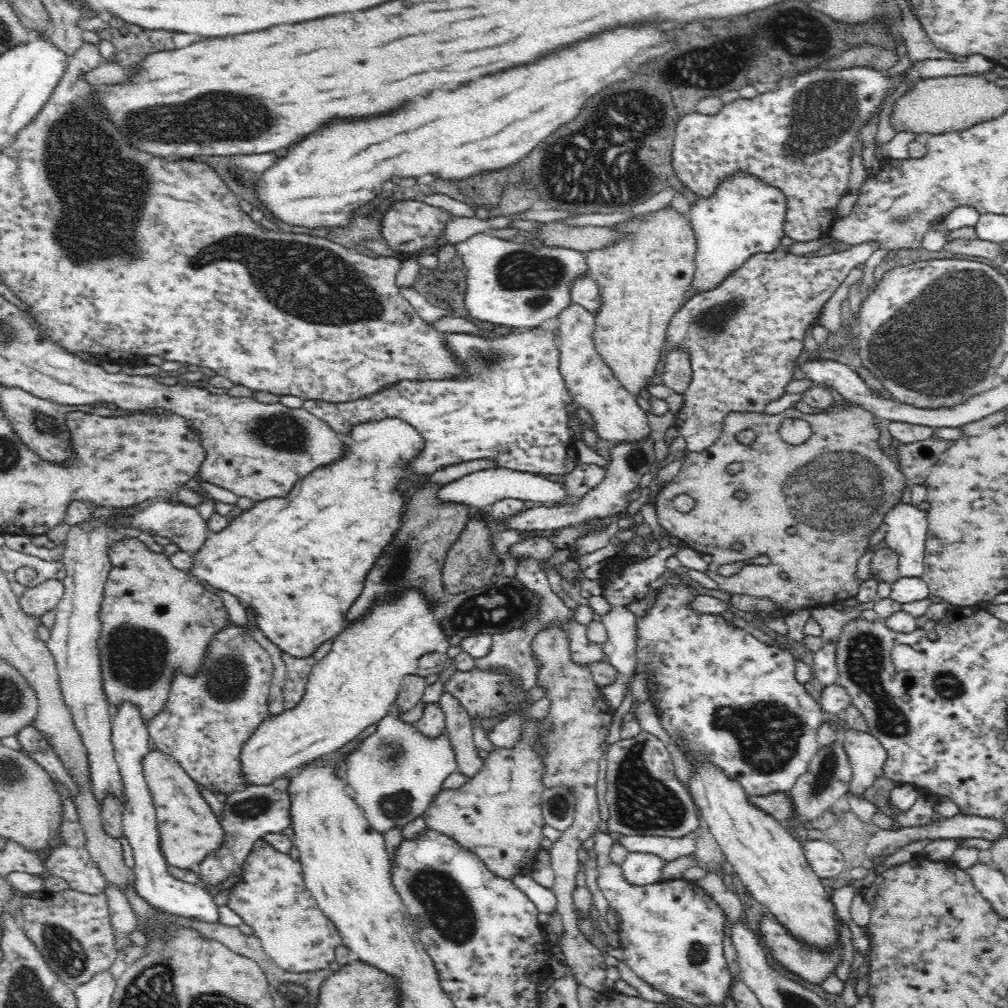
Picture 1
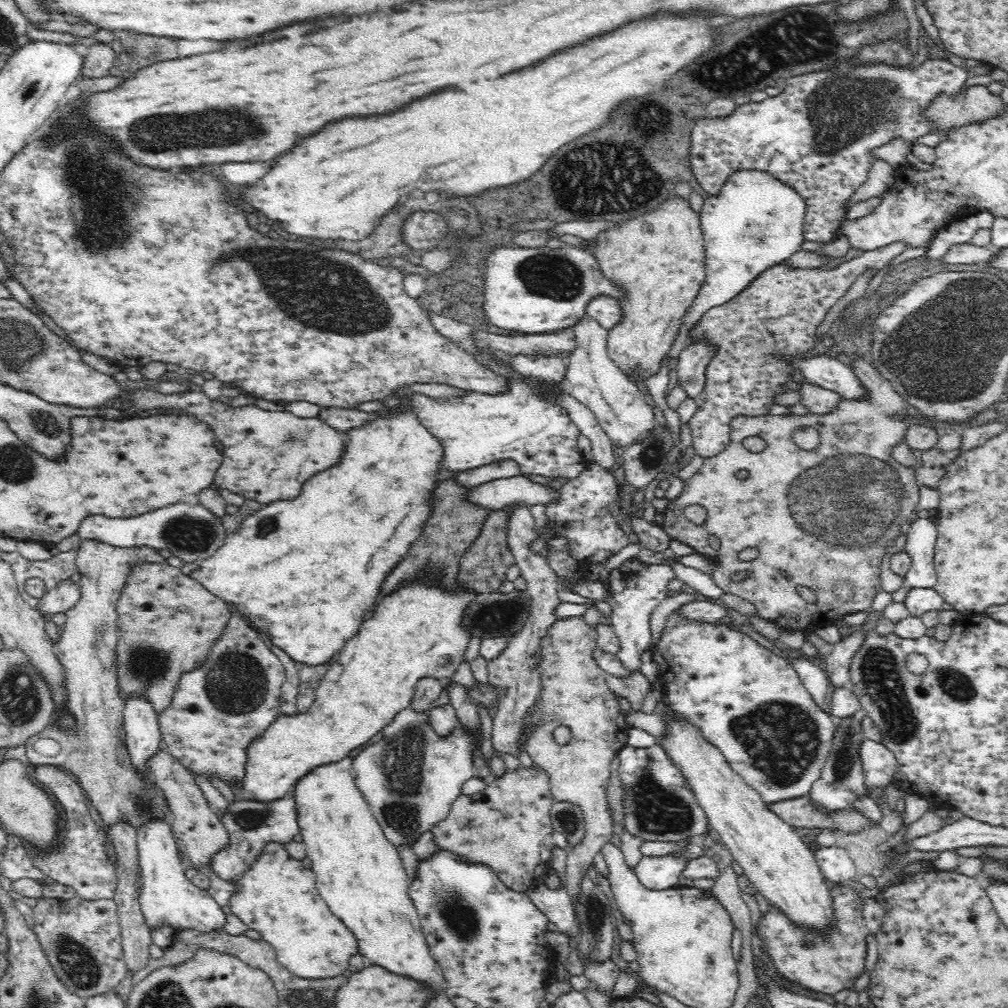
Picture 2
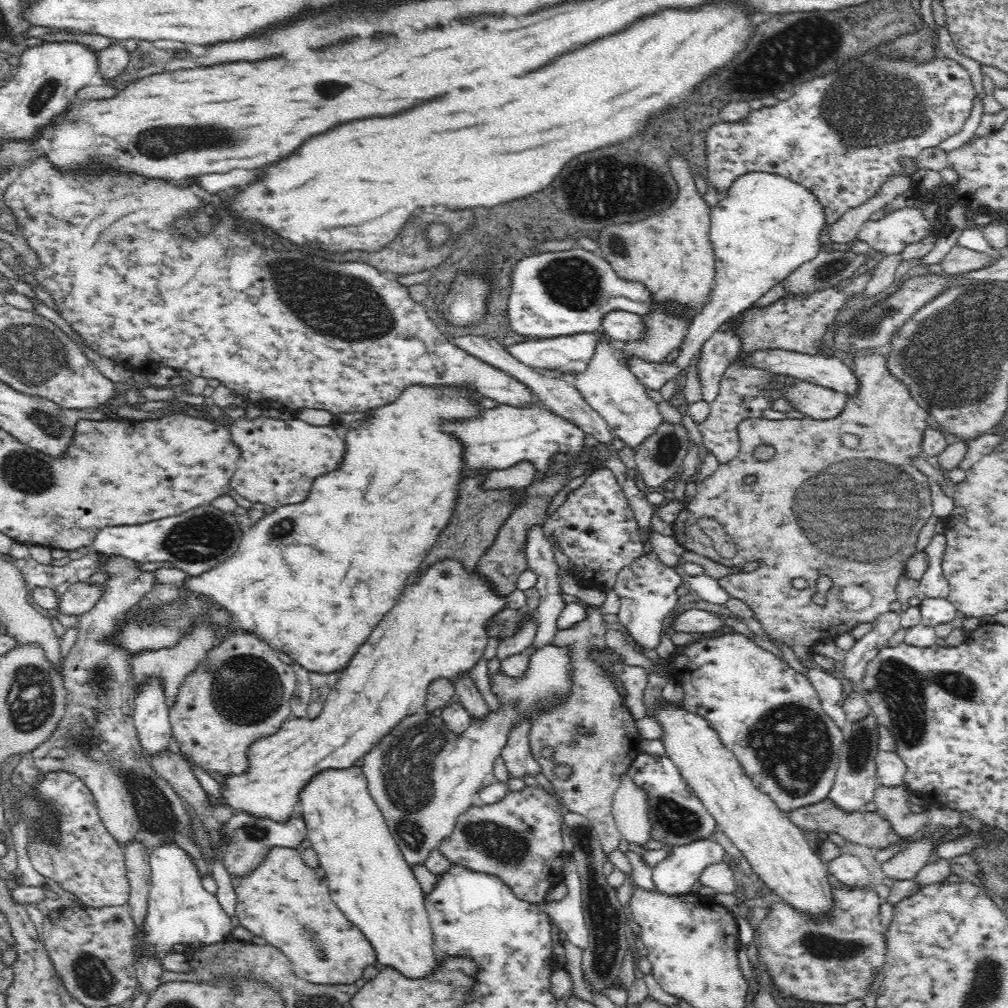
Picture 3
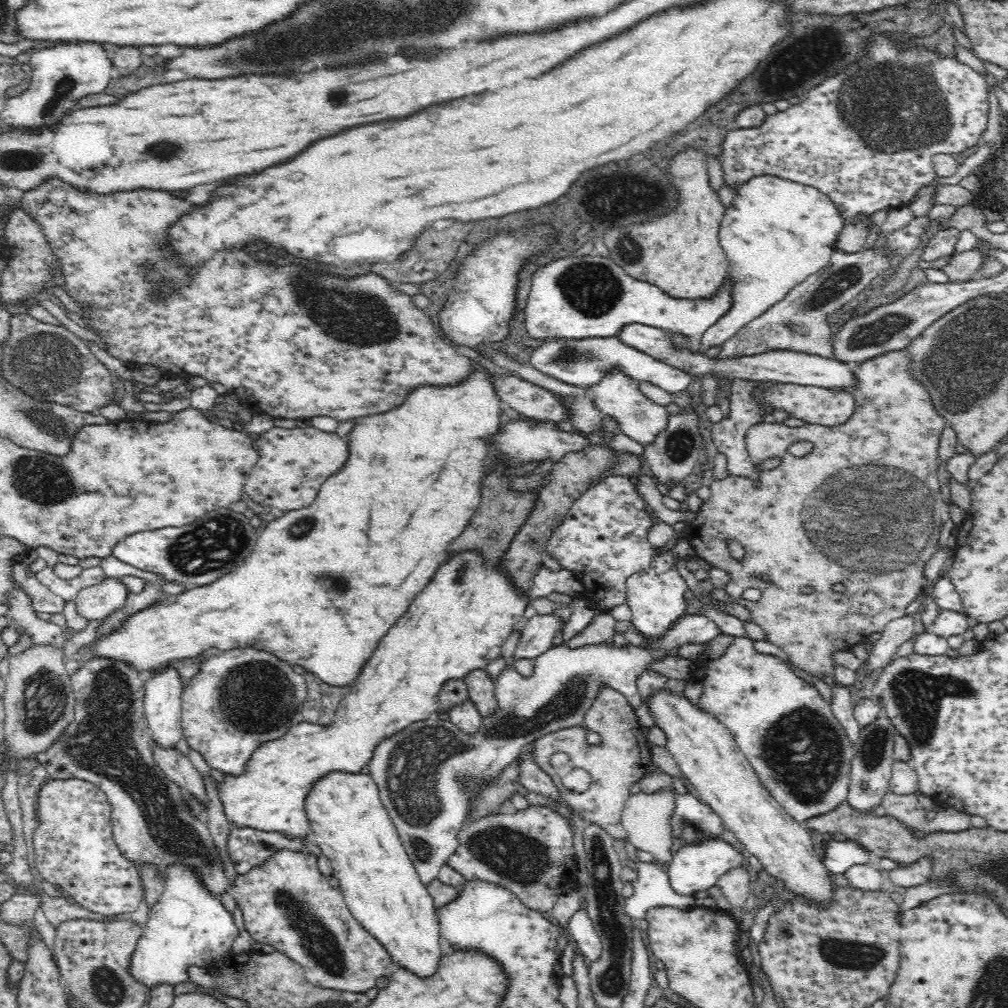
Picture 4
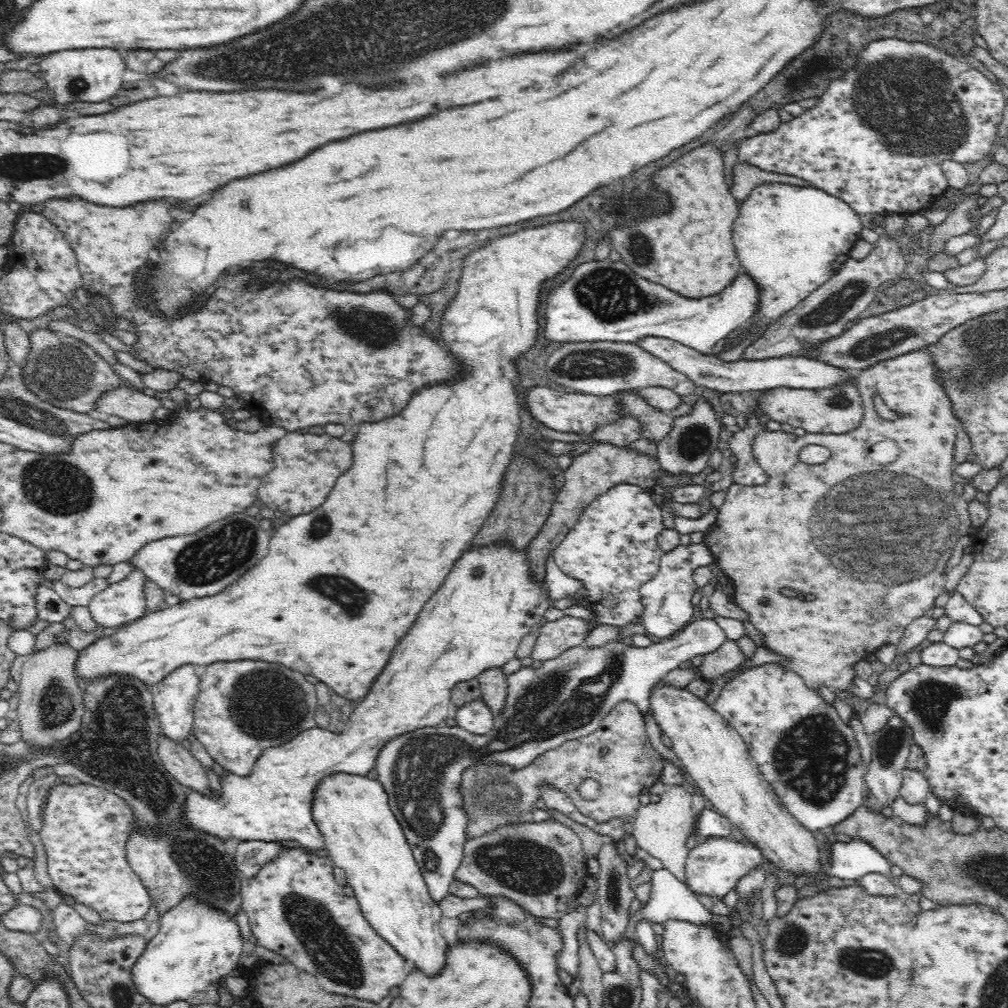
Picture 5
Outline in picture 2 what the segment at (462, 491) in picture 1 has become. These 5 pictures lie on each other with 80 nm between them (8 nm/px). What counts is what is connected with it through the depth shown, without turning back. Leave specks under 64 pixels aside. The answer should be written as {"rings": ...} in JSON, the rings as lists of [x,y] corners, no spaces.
{"rings":[[[528,476],[501,479],[471,490],[470,501],[492,511],[516,504],[546,506],[559,498],[548,486],[532,482]]]}

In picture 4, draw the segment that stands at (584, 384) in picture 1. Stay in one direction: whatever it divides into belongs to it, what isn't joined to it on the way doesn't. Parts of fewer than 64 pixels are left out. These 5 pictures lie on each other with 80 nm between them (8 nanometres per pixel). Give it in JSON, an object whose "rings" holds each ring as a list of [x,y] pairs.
{"rings":[[[620,369],[606,373],[601,383],[594,385],[588,390],[588,393],[604,416],[612,416],[620,424],[620,429],[624,430],[624,435],[640,444],[648,446],[654,444],[656,438],[664,432],[664,429],[668,428],[670,416],[668,411],[646,398],[640,390],[639,382],[624,375]]]}

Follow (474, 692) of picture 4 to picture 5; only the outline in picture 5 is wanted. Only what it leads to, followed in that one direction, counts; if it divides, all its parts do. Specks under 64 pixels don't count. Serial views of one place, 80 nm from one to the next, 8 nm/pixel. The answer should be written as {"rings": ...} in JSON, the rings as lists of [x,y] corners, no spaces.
{"rings":[[[496,667],[486,670],[480,676],[477,676],[477,681],[480,682],[481,692],[479,698],[484,699],[488,707],[494,709],[494,713],[500,714],[507,704],[508,683],[507,676],[502,667]]]}

